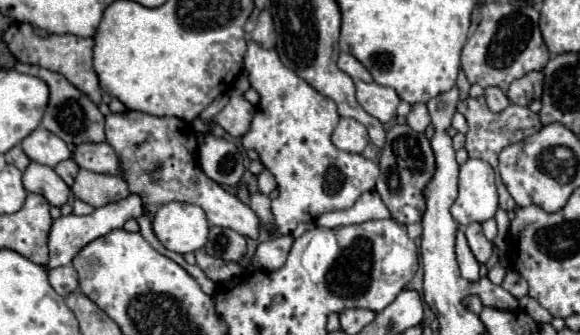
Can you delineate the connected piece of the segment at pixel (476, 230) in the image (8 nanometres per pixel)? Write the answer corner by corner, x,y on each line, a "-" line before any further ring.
474,222
464,230
466,238
468,238
468,246
472,250
472,254
476,256
478,262
486,262
492,256
492,242
486,240
486,236
482,234
482,224

